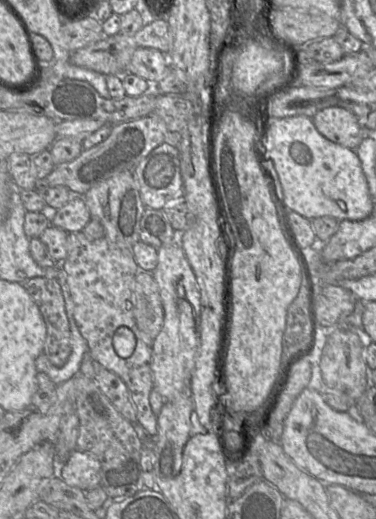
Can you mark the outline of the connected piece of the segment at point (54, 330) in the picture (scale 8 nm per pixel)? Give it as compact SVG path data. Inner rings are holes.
M34 277L21 283L37 304L46 324L43 354L62 367L71 354L70 328L65 302L57 279Z

